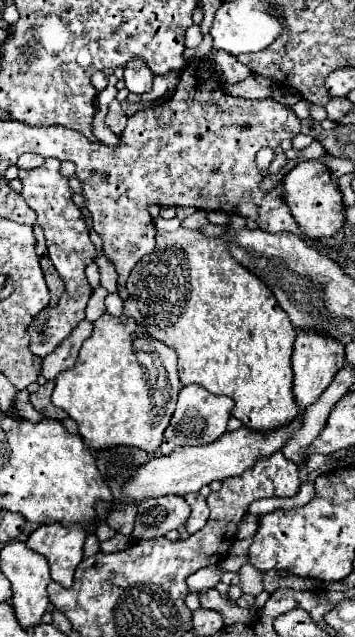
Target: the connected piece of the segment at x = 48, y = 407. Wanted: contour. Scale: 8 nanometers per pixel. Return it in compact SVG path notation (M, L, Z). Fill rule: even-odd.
M48 380L44 386L40 386L38 392L30 394L30 402L32 406L44 414L46 418L52 418L52 420L64 420L68 418L68 414L60 408L56 408L52 402L50 402L50 396L52 396L52 390L54 390L54 380Z

